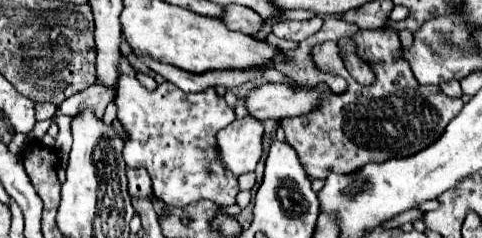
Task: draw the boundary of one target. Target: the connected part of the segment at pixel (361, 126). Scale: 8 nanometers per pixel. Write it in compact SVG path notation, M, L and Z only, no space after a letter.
M376 29L376 31L358 31L354 35L354 41L358 43L358 55L368 61L372 65L372 69L376 71L378 81L372 87L360 87L350 73L346 71L338 49L332 41L326 43L318 43L312 49L312 61L316 65L316 69L324 71L324 73L332 73L332 75L340 75L348 81L348 89L340 95L336 93L326 93L326 97L322 97L322 105L306 115L298 115L298 117L286 117L282 119L282 127L286 131L286 141L298 151L300 163L306 167L306 173L310 179L324 179L330 171L336 173L350 173L360 169L362 165L370 163L370 161L386 161L392 157L406 157L406 155L414 155L418 153L422 147L428 147L434 139L438 139L438 135L444 131L444 127L448 125L448 121L458 115L460 111L460 99L450 99L446 97L438 85L430 85L430 87L422 87L418 85L418 81L414 79L414 73L408 65L406 59L402 59L402 55L398 55L400 51L400 39L398 33L394 33L392 29Z

